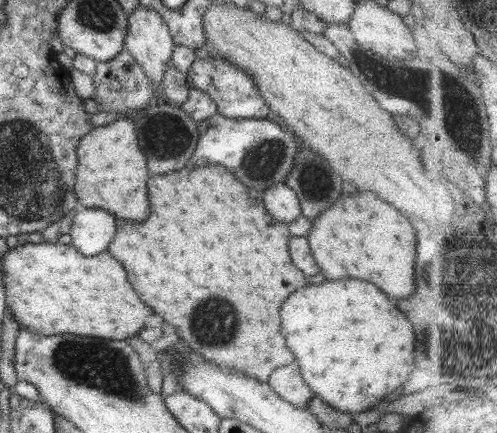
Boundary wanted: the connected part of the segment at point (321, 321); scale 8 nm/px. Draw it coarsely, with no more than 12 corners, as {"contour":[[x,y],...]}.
{"contour":[[374,284],[306,286],[282,306],[304,382],[336,410],[414,370],[414,330]]}

